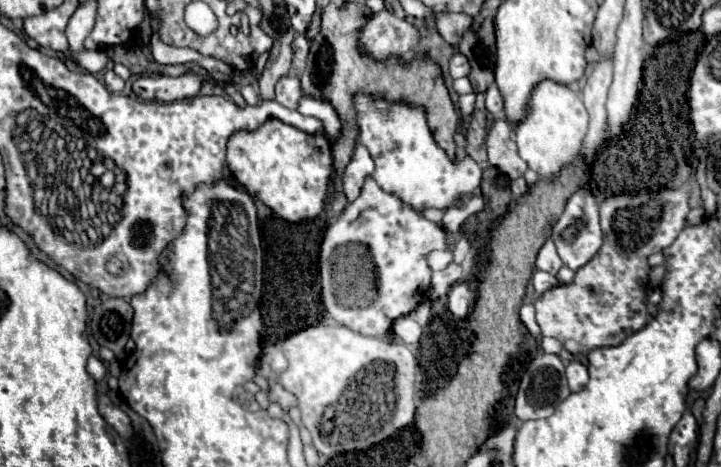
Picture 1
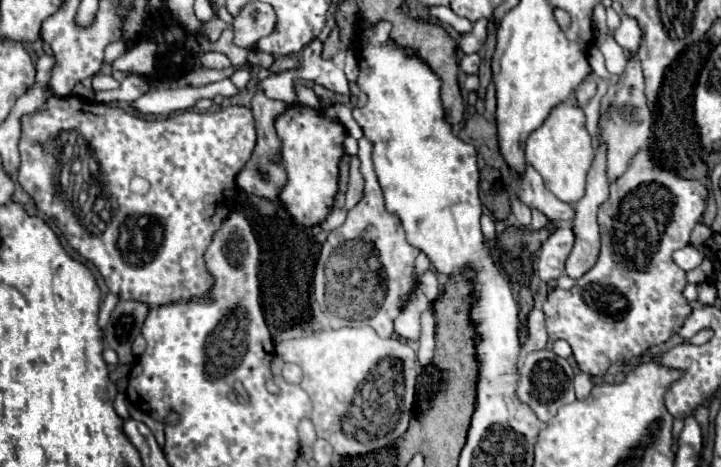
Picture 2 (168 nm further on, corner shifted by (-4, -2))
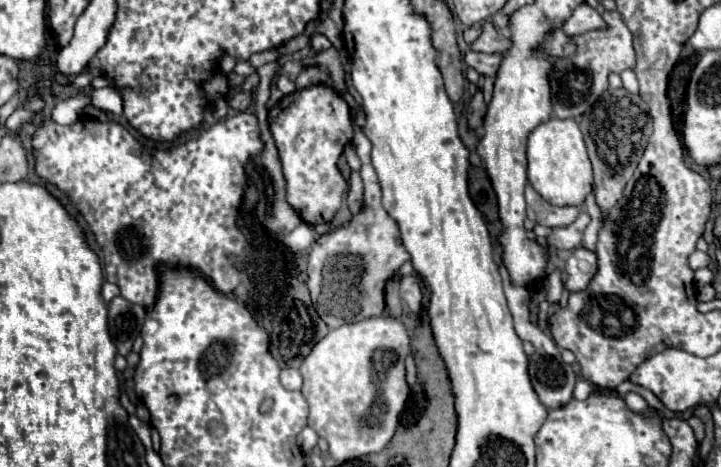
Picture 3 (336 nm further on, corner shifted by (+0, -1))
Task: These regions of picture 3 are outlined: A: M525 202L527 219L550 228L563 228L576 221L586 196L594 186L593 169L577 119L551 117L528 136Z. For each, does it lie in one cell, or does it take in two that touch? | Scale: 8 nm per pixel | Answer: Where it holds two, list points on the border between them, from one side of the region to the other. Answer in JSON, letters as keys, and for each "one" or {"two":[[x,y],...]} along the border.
{"A":{"two":[[528,183],[551,204],[561,206],[573,205],[579,208]]}}

